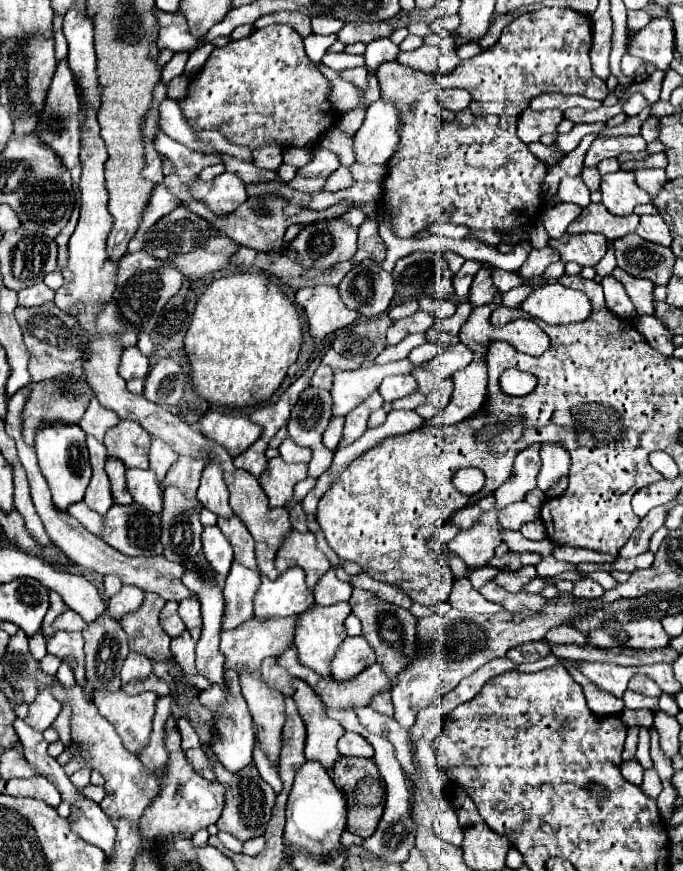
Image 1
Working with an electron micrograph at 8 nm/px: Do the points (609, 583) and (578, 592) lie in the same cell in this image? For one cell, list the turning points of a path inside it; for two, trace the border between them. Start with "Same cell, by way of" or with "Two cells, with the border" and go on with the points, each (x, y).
Two cells, with the border (587, 576), (595, 580), (595, 582), (598, 582), (601, 586), (603, 586), (604, 590), (606, 591)

